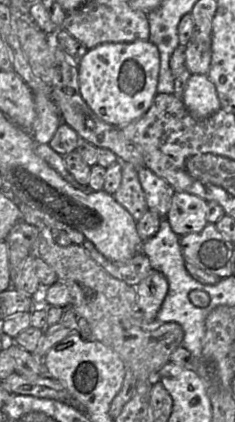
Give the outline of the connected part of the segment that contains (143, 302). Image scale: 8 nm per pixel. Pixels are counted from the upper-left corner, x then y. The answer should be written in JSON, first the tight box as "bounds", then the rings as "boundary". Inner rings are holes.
{"bounds":[135,269,168,322],"boundary":[[[153,269],[135,286],[137,306],[147,322],[157,322],[157,314],[168,293],[168,288],[166,277]]]}

